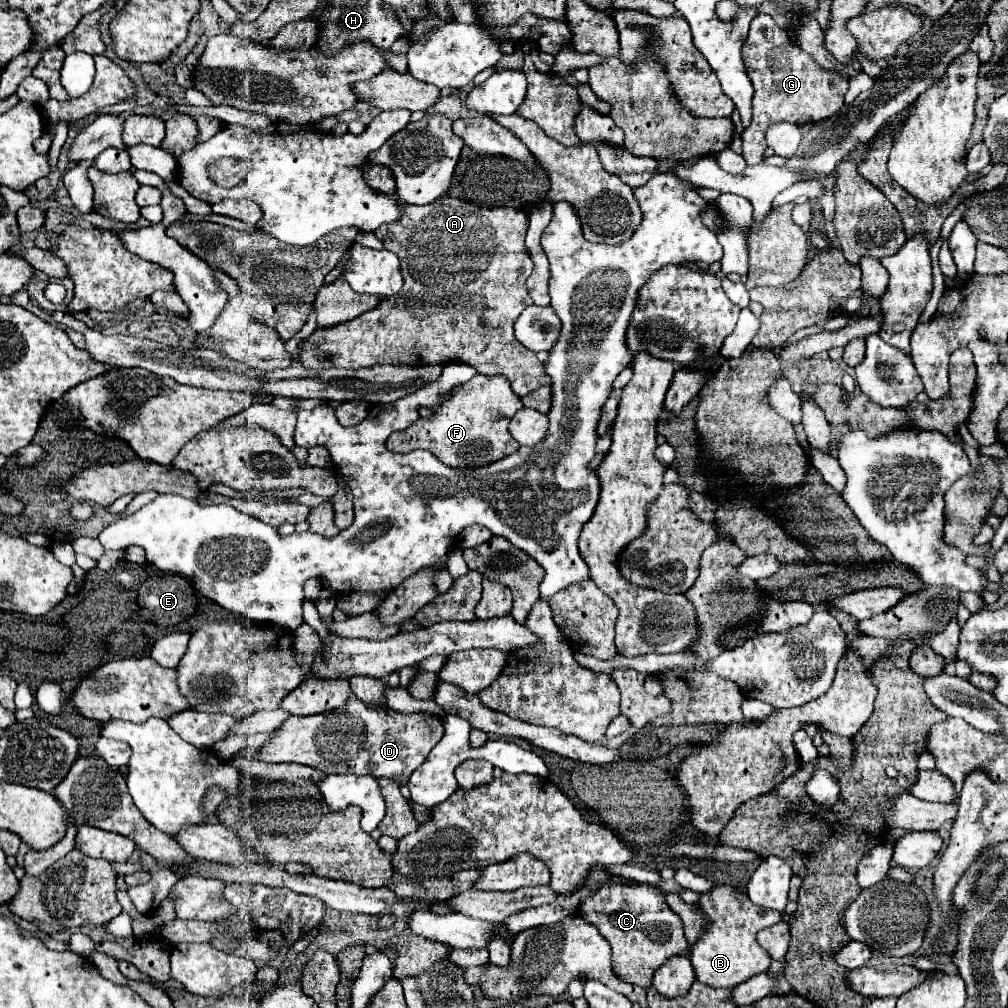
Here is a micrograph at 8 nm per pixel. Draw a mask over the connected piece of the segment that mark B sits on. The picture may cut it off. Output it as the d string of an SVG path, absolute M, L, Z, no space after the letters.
M717 884L709 892L701 894L695 902L699 912L707 918L709 926L689 948L689 960L695 968L695 978L707 986L737 986L761 970L769 970L771 956L757 944L757 932L781 922L783 914L777 910L761 908L753 904L747 894L729 884Z

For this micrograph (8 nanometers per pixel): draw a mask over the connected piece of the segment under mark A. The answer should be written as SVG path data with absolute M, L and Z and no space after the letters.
M453 196L437 198L435 202L431 202L427 206L415 206L415 204L407 204L407 202L399 200L399 206L403 210L401 220L395 226L379 226L375 236L383 242L385 250L395 252L399 256L399 260L401 260L401 272L403 272L403 278L405 278L401 294L397 294L393 298L387 298L387 300L381 300L377 308L353 318L351 322L341 322L341 324L331 326L331 328L315 328L315 332L301 342L301 356L299 356L301 364L309 366L313 370L327 368L327 366L359 370L359 368L369 368L369 366L375 366L375 364L411 364L411 366L431 364L431 366L441 366L441 364L449 364L449 362L463 362L463 364L471 364L483 376L497 376L497 374L505 376L511 382L511 390L517 396L525 396L525 394L529 394L529 392L533 392L533 390L537 390L541 386L547 386L549 380L545 378L545 370L541 370L543 364L537 360L535 352L527 350L513 334L513 322L517 320L517 316L527 306L533 304L529 300L529 294L527 294L527 288L525 288L525 280L533 272L533 262L525 252L525 234L527 234L527 226L529 226L527 214L523 210L517 210L517 208L477 206L477 204L471 204L471 202L465 202L461 198L453 198Z

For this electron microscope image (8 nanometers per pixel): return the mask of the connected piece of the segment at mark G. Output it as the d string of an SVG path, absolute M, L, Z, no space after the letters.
M757 14L757 18L751 22L749 36L743 46L743 62L755 88L753 120L743 132L743 158L749 166L763 160L765 126L769 126L769 122L793 122L799 126L811 122L815 124L831 118L843 106L849 78L821 70L821 66L817 66L809 54L789 42L785 30L781 30L767 14Z

